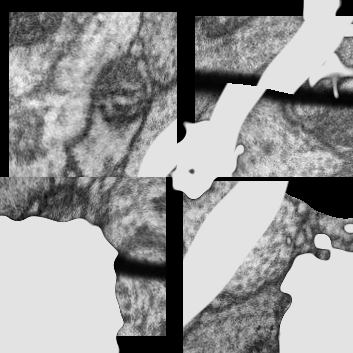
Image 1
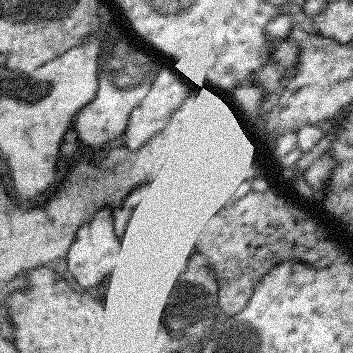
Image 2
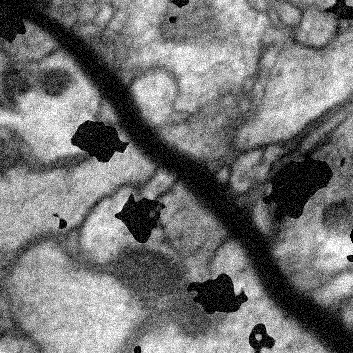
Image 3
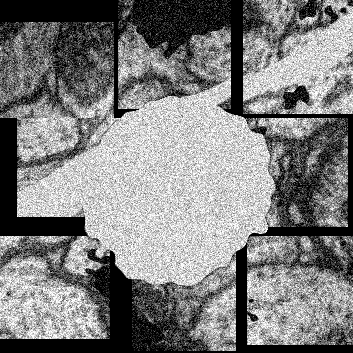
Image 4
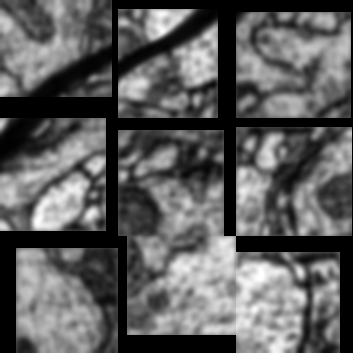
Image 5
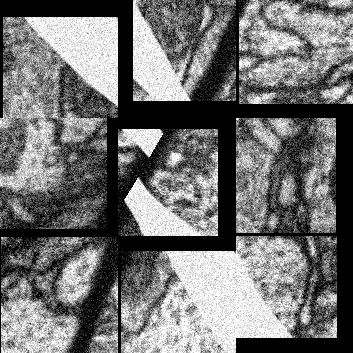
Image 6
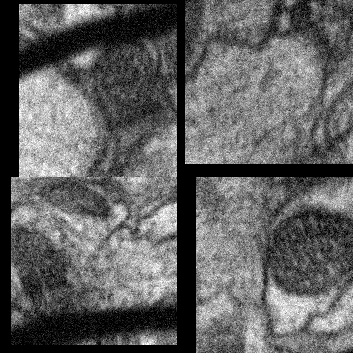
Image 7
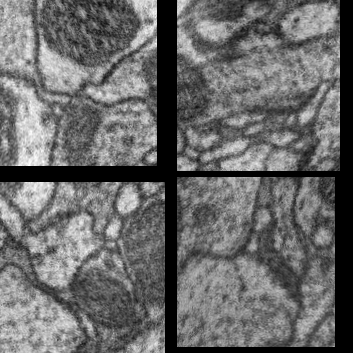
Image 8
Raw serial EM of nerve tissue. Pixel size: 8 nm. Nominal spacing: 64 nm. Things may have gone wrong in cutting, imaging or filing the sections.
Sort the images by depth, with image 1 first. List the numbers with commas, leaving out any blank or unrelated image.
1, 2, 3, 4, 5, 6, 7, 8

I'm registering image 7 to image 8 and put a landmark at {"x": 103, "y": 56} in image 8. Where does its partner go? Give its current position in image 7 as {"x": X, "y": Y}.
{"x": 328, "y": 282}

